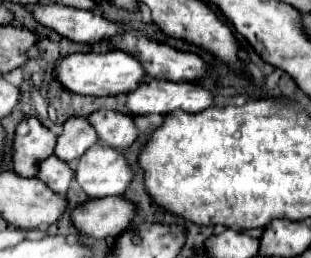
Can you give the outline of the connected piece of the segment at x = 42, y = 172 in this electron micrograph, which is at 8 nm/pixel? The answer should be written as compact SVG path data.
M51 155L49 159L45 159L41 163L37 179L41 179L49 189L63 195L63 193L69 191L69 185L75 179L75 169L69 163L65 163L65 161L57 159L55 155Z

